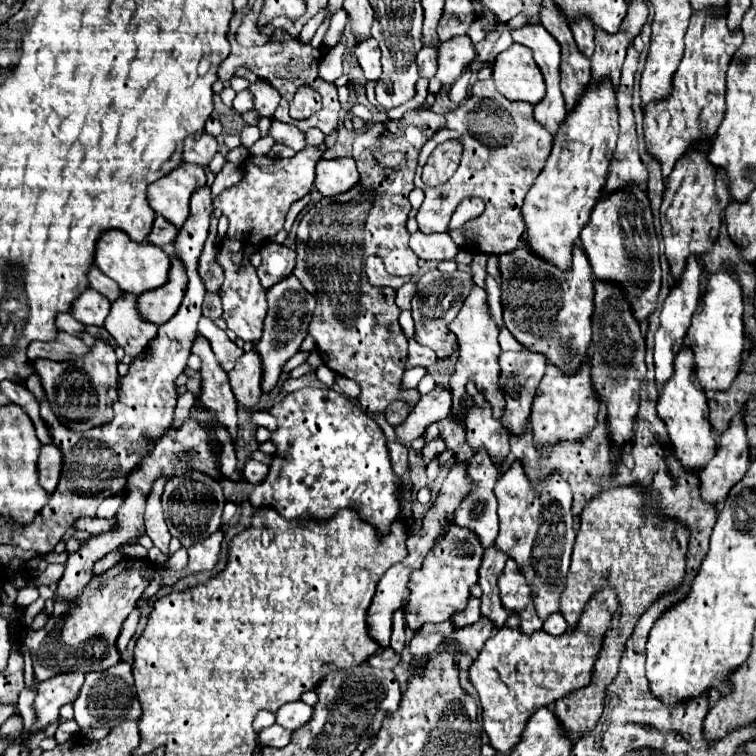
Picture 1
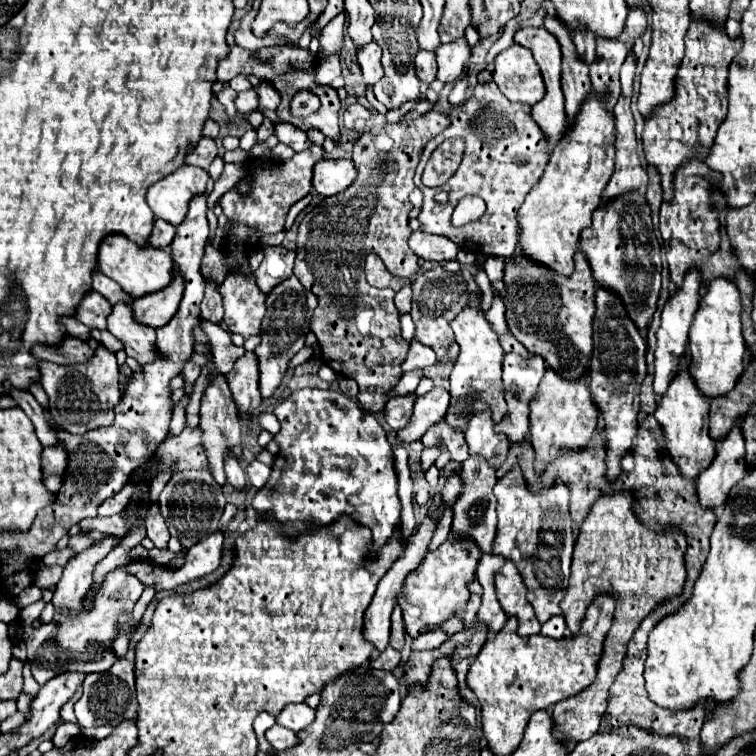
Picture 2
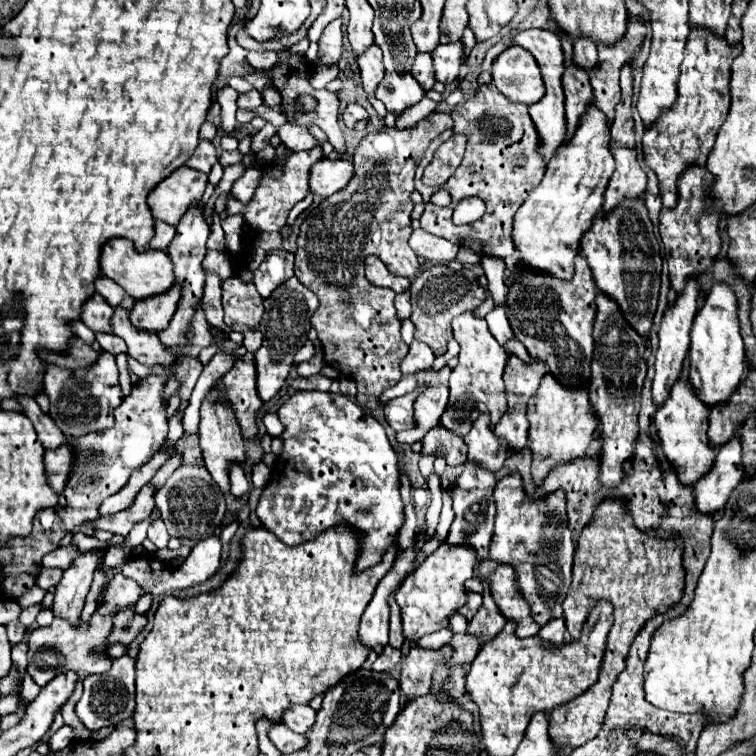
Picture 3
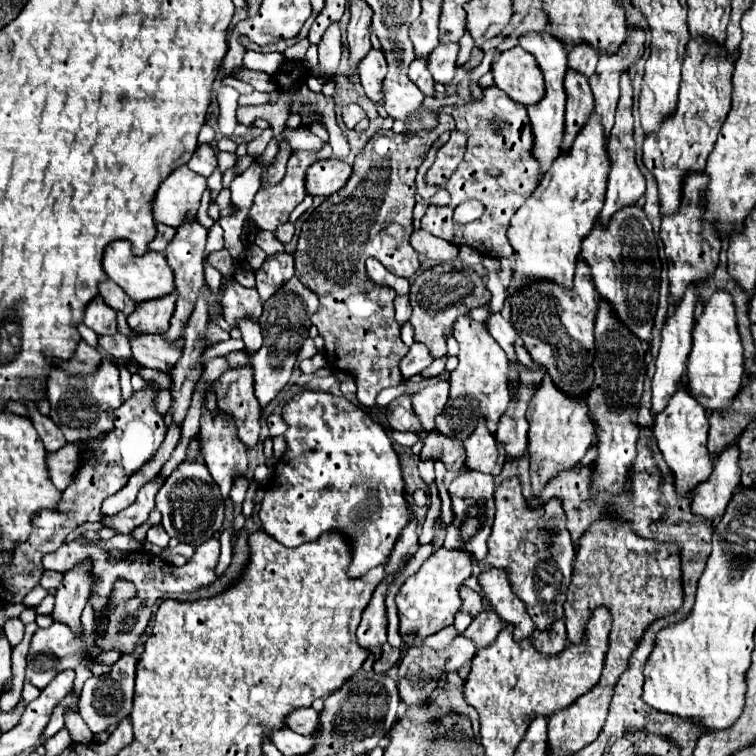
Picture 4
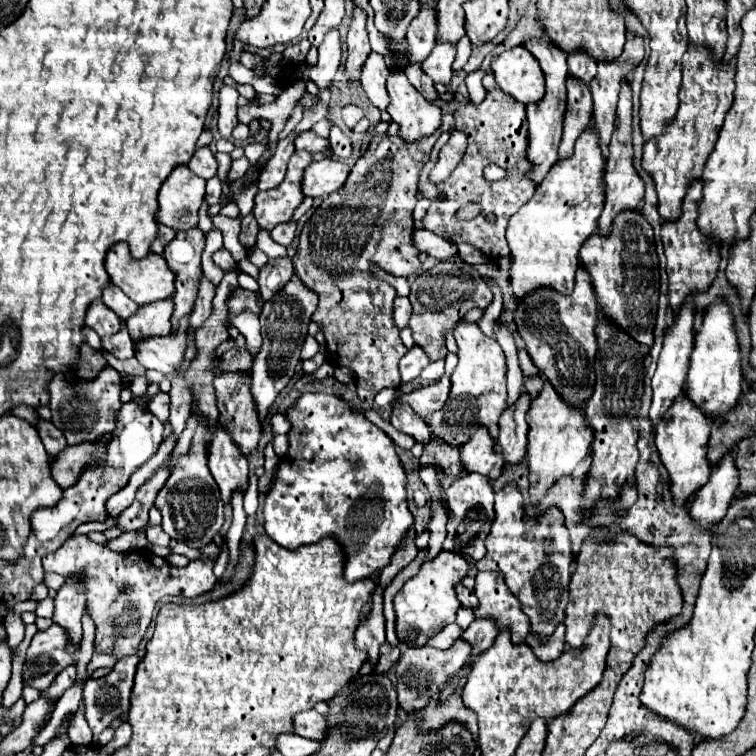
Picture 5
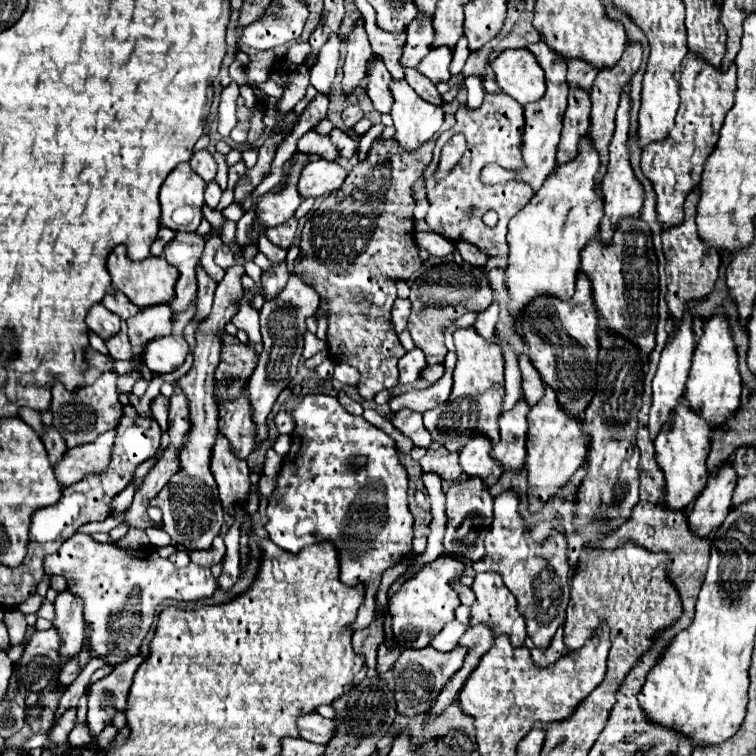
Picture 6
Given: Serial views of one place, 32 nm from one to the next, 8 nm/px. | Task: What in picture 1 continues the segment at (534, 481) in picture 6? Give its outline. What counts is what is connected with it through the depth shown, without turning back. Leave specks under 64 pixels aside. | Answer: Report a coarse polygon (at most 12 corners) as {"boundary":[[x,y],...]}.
{"boundary":[[590,360],[576,376],[552,364],[530,414],[534,444],[584,440],[600,402]]}

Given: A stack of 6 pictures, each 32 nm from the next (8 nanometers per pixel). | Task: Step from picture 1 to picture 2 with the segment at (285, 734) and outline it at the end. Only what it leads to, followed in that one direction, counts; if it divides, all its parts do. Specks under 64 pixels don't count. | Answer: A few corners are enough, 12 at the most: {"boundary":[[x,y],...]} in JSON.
{"boundary":[[274,724],[266,738],[276,750],[286,750],[298,744],[292,730]]}

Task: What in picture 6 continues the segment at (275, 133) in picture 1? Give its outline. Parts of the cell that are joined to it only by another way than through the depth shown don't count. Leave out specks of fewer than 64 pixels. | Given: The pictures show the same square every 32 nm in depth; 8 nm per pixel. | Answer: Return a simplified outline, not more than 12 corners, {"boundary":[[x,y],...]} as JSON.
{"boundary":[[306,132],[298,150],[338,160],[340,152],[330,136]]}

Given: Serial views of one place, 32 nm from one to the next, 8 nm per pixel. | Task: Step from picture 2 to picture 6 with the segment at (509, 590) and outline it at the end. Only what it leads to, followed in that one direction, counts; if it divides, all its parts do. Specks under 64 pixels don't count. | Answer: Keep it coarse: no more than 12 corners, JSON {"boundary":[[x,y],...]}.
{"boundary":[[476,574],[470,626],[486,624],[506,634],[514,648],[526,622],[502,578]]}

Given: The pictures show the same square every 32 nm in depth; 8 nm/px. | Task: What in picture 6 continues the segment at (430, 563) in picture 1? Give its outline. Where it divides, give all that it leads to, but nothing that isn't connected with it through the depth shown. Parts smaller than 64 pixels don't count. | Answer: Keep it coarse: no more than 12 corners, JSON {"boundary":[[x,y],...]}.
{"boundary":[[464,562],[426,564],[390,598],[400,648],[426,648],[454,620]]}

